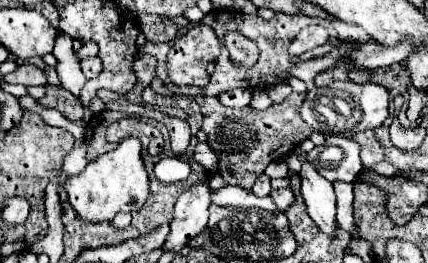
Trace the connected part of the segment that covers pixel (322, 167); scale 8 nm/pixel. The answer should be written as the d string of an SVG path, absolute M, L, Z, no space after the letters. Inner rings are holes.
M330 136L336 138L336 148L338 148L338 156L336 162L326 162L322 160L322 152L328 150L328 144L316 146L314 150L308 152L308 162L312 162L316 166L316 170L330 182L334 180L342 180L342 182L354 182L356 176L362 170L362 162L360 162L360 144L350 140L350 138L342 138L342 136Z

